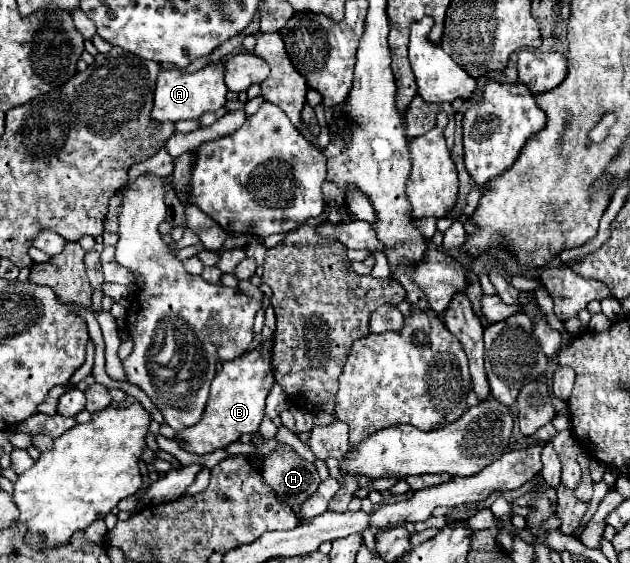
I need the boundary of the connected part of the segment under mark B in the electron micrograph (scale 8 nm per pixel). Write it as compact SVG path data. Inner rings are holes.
M259 347L233 361L221 363L221 369L217 371L217 375L211 383L209 401L207 401L201 421L179 433L179 437L177 437L179 447L183 447L187 453L205 455L205 453L213 453L217 449L227 447L229 443L237 441L243 433L257 431L259 423L263 419L265 397L267 397L271 385L273 385L271 357L263 357Z

